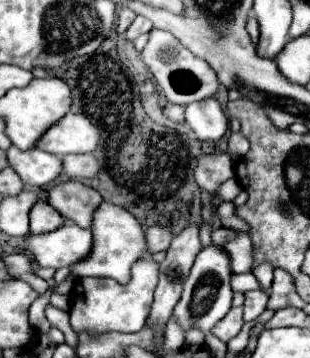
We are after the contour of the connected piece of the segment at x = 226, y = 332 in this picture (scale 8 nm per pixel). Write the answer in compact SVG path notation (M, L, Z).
M234 292L234 300L232 300L232 308L230 312L220 320L220 324L214 326L214 334L222 340L222 342L228 342L230 338L234 338L244 320L242 320L242 308L244 308L244 300L236 300L236 292Z

